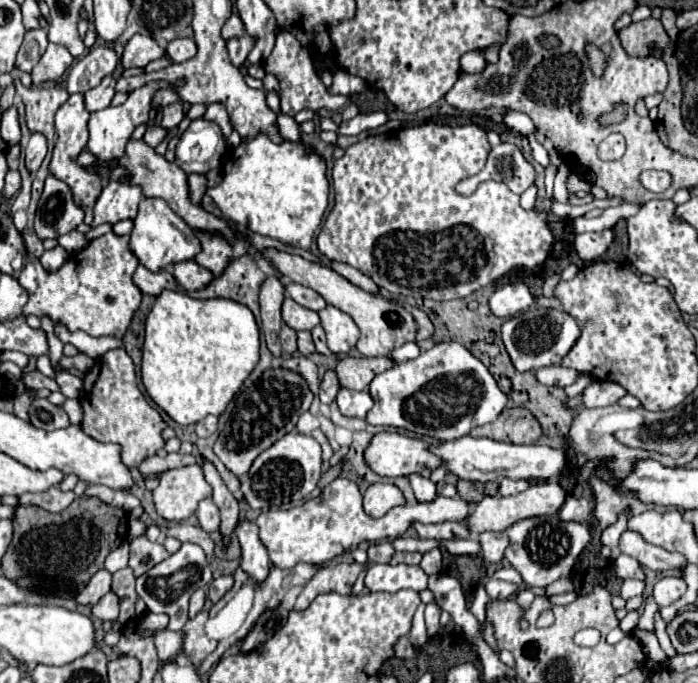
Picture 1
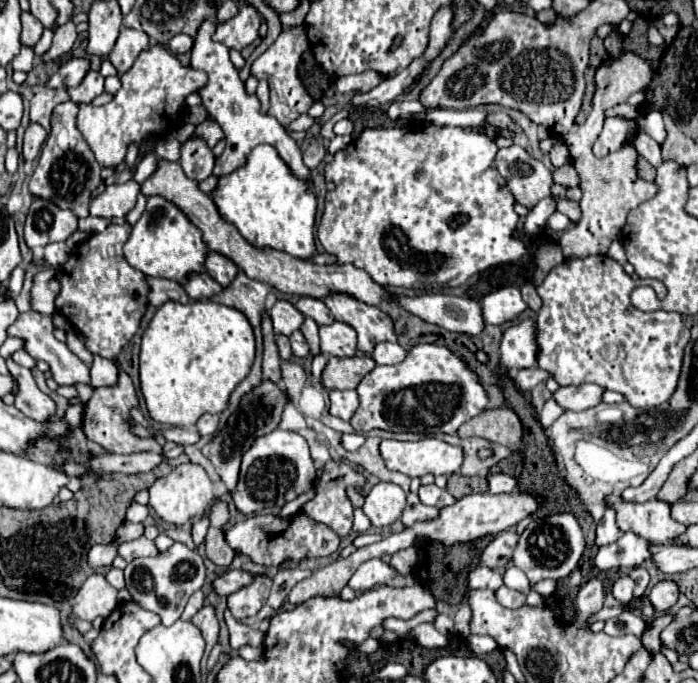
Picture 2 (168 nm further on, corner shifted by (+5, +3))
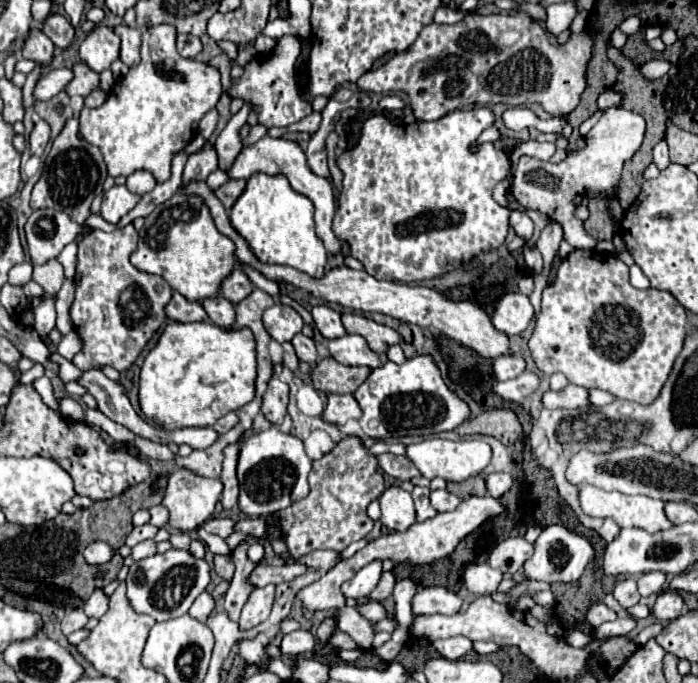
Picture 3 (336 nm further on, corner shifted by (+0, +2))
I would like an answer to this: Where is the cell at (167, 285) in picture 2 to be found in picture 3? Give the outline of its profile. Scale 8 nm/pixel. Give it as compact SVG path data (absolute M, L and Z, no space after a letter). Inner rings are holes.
M180 292L172 294L172 300L166 306L166 314L168 314L170 320L176 320L176 322L202 322L202 320L208 320L208 314L204 312L202 304L186 300Z

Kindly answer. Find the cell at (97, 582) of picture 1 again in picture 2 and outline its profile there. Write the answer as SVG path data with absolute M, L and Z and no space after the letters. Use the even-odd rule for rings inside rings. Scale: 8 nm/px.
M115 543L93 545L87 553L87 561L90 566L111 566L115 555L117 555L117 545Z

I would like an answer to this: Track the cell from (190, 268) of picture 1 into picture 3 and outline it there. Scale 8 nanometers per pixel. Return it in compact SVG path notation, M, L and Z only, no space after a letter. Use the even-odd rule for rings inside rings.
M222 294L202 300L202 306L216 326L220 326L220 328L234 326L234 304L228 298L224 298Z

